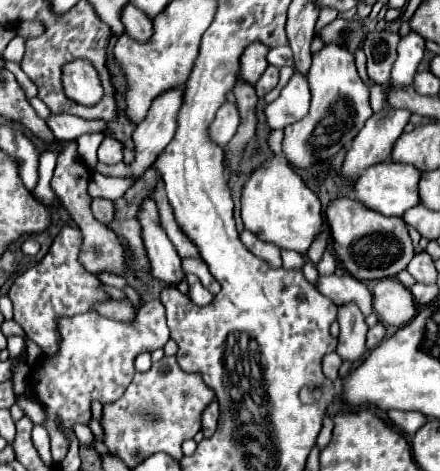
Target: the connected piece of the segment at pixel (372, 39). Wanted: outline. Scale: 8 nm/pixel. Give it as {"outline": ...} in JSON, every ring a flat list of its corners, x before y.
{"outline":[[371,31,363,41,363,51,367,55,367,75,375,83,387,83,391,77,391,65,395,63,399,33,391,31]]}

